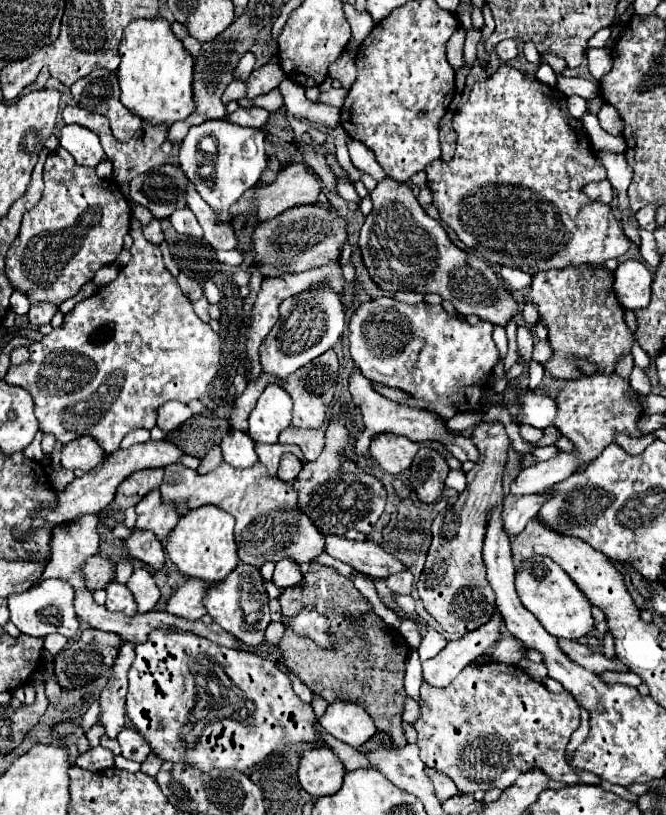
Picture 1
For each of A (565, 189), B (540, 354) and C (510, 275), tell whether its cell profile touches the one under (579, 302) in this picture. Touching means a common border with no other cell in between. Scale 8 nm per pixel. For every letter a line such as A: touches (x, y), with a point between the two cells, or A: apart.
A: touches (567, 266)
B: touches (551, 352)
C: touches (531, 283)

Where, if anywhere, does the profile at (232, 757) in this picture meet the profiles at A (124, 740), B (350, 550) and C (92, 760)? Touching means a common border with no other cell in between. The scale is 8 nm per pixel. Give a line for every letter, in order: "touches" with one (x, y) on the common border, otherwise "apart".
A: touches (141, 735)
B: apart
C: apart

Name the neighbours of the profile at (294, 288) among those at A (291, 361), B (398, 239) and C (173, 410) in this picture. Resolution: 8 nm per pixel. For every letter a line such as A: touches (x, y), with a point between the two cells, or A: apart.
A: touches (278, 315)
B: apart
C: apart

